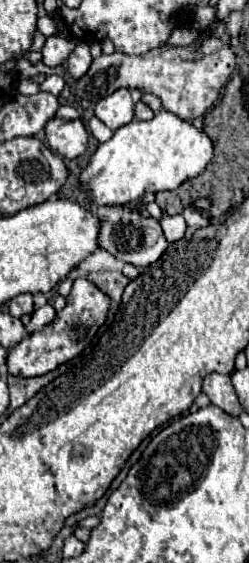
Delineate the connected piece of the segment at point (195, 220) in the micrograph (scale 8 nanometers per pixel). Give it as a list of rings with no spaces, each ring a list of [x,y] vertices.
[[[190,207],[186,208],[182,212],[182,215],[187,223],[185,237],[188,233],[194,233],[196,229],[206,227],[210,224],[210,220],[208,218],[202,216],[200,213],[196,213],[196,211],[192,210]]]

